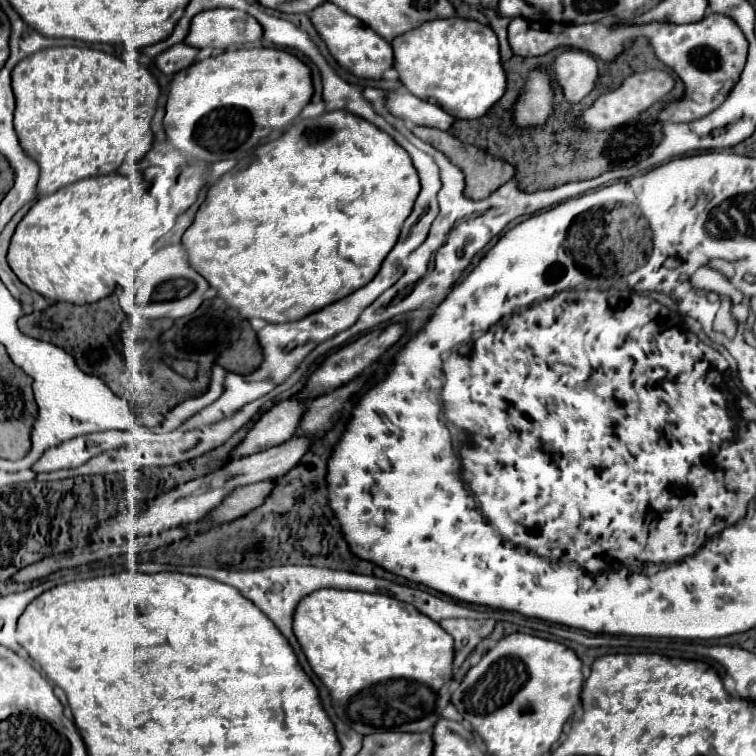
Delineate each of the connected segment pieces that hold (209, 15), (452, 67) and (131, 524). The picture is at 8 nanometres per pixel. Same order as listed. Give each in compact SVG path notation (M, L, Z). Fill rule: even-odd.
M209 9L191 19L185 43L197 49L229 49L237 43L251 43L263 35L263 27L245 11Z
M461 17L433 19L393 39L391 47L393 47L393 67L397 69L399 81L407 87L407 91L423 101L439 105L455 119L477 119L485 115L489 107L497 103L505 93L507 79L499 59L499 43L497 43L497 35L489 25Z
M299 435L299 437L293 437L289 439L289 443L281 443L277 447L271 447L271 449L265 449L257 455L249 455L245 459L235 459L235 461L229 461L223 469L211 473L211 475L205 475L201 479L195 479L195 481L189 481L169 493L163 493L159 495L157 499L149 501L149 505L141 511L141 513L133 513L129 511L127 507L121 507L121 513L119 517L115 519L109 519L105 521L93 535L91 539L93 541L103 541L103 539L115 539L117 535L125 537L125 539L133 539L133 537L145 537L145 535L155 535L155 533L161 533L165 529L171 529L171 527L179 527L183 523L193 523L193 521L199 521L203 519L213 507L217 507L225 495L231 493L233 487L237 485L249 485L249 483L257 483L257 481L263 481L263 479L275 479L275 477L281 477L285 475L287 471L291 471L297 461L301 461L301 457L311 449L313 445L313 439L305 437L305 435Z

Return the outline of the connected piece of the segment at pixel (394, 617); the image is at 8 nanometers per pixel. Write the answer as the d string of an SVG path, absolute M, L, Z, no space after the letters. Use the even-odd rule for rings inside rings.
M321 589L299 603L293 617L293 633L311 669L329 689L337 717L361 735L373 731L431 731L441 711L449 705L453 637L409 603L379 593Z

